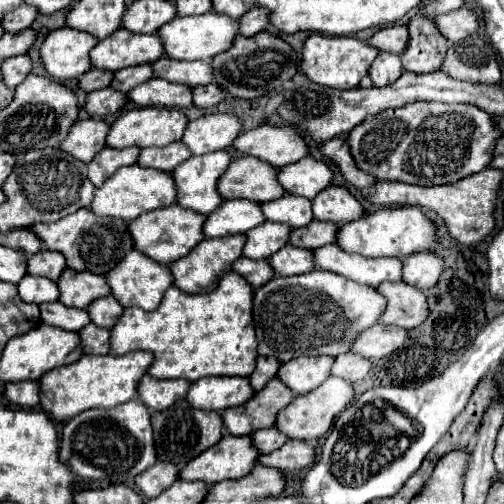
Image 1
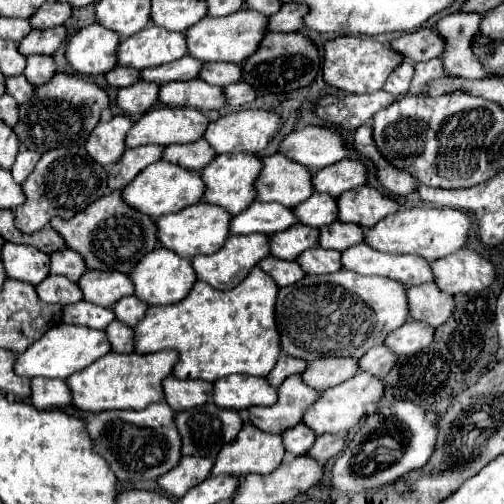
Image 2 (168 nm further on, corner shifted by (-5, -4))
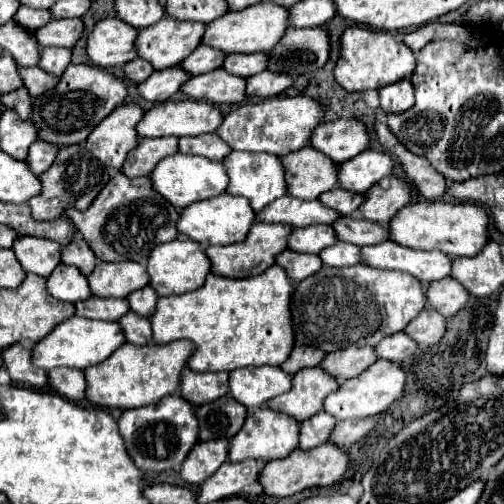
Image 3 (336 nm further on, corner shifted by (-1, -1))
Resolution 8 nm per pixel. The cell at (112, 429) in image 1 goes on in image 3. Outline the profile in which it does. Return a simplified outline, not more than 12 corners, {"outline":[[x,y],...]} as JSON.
{"outline":[[179,395],[117,419],[141,471],[183,463],[197,441],[191,403]]}

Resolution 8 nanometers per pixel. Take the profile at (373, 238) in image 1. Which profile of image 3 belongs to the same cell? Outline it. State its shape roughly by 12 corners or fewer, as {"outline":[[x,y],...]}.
{"outline":[[419,201],[387,223],[409,249],[475,255],[489,241],[473,203]]}

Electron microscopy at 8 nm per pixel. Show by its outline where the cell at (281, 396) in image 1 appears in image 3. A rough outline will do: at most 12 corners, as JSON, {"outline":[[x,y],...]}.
{"outline":[[301,369],[291,391],[269,409],[301,423],[323,409],[337,381],[323,369]]}

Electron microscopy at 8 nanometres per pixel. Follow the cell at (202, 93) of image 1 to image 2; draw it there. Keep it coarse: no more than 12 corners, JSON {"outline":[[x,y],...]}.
{"outline":[[243,82],[225,88],[227,104],[239,108],[257,98],[255,88]]}

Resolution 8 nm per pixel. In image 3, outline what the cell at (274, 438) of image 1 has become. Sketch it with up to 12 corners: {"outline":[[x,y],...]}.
{"outline":[[323,411],[303,421],[299,449],[329,439],[335,419]]}

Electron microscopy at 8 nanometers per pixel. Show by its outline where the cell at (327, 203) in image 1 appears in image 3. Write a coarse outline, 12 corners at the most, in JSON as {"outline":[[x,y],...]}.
{"outline":[[385,177],[365,191],[361,215],[379,225],[411,199],[405,179]]}

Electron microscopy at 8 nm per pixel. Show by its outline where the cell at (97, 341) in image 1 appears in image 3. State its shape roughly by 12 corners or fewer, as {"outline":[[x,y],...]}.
{"outline":[[137,313],[119,319],[127,343],[151,343],[149,321]]}

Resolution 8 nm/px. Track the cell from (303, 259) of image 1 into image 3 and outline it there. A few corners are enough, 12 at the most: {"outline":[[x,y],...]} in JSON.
{"outline":[[331,245],[319,257],[329,267],[349,267],[361,261],[359,247]]}

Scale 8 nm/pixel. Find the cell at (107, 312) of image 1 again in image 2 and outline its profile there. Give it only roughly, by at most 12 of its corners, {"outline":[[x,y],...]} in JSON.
{"outline":[[137,296],[115,304],[117,320],[135,328],[145,316],[147,304]]}

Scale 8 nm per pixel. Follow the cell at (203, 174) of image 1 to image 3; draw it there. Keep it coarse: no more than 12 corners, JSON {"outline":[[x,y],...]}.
{"outline":[[231,151],[229,195],[255,211],[285,195],[275,155]]}

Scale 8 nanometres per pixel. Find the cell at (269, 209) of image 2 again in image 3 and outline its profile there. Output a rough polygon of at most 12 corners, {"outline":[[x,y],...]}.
{"outline":[[281,197],[255,221],[305,227],[331,225],[337,211],[319,201]]}

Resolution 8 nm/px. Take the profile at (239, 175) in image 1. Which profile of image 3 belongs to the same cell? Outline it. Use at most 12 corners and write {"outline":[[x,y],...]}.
{"outline":[[305,147],[279,157],[287,195],[317,199],[337,187],[337,163]]}

